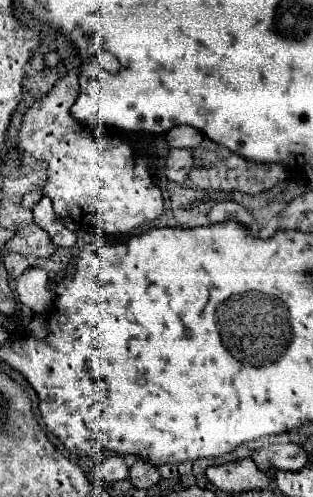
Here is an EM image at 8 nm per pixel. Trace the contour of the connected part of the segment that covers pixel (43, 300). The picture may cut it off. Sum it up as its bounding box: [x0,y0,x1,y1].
[16,267,52,313]

